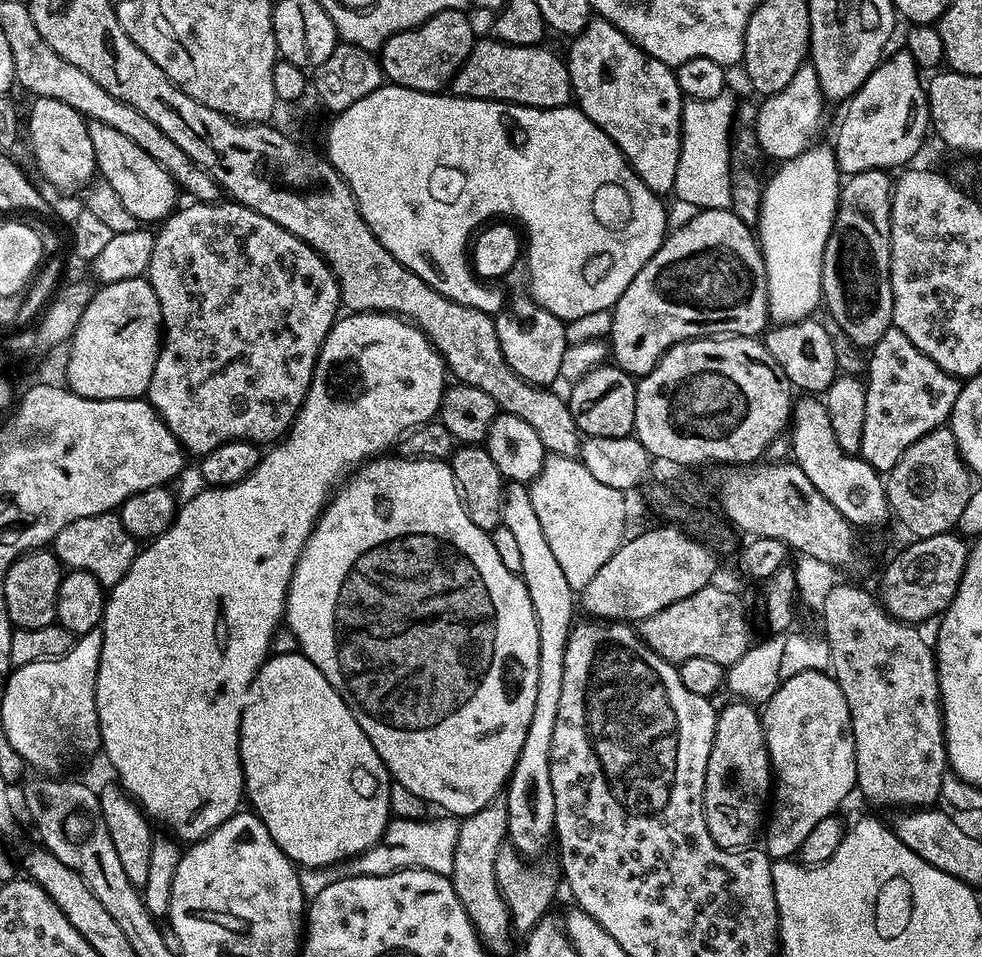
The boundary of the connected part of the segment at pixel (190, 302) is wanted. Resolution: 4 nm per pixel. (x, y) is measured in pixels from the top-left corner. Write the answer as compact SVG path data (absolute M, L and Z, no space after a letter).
M192 202L189 203L189 208L177 207L176 211L159 225L160 232L155 233L154 254L150 254L150 266L146 273L148 284L154 290L154 294L158 294L162 325L160 352L156 355L154 374L150 378L146 399L160 415L170 434L178 438L185 453L192 455L193 452L193 457L196 458L205 456L210 450L231 440L251 440L257 446L264 446L269 442L279 441L287 433L308 393L314 366L320 356L320 347L328 337L328 331L336 323L342 308L340 287L330 266L310 245L302 242L302 238L290 234L290 230L278 226L278 222L270 222L270 218L246 206L235 202L224 203Z

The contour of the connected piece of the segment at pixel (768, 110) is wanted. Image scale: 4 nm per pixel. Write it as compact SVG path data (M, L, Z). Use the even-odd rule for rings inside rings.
M804 63L798 74L790 78L790 86L767 97L763 103L757 110L755 129L765 157L773 156L776 162L783 162L813 147L815 140L812 139L819 134L820 127L824 124L826 101L818 86L818 74L812 69L811 63Z

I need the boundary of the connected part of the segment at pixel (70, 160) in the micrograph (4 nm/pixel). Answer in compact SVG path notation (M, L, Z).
M35 97L31 101L32 109L26 112L26 140L32 143L32 152L36 155L36 168L56 188L64 192L72 192L75 188L87 189L97 175L94 145L90 142L88 121L75 112L66 102L58 102L58 98Z

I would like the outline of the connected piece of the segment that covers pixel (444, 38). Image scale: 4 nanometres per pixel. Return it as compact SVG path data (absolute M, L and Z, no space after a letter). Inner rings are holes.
M458 8L442 10L426 22L386 38L386 42L378 48L383 79L410 90L443 93L466 62L478 39L478 33L472 29L472 20L468 14Z

